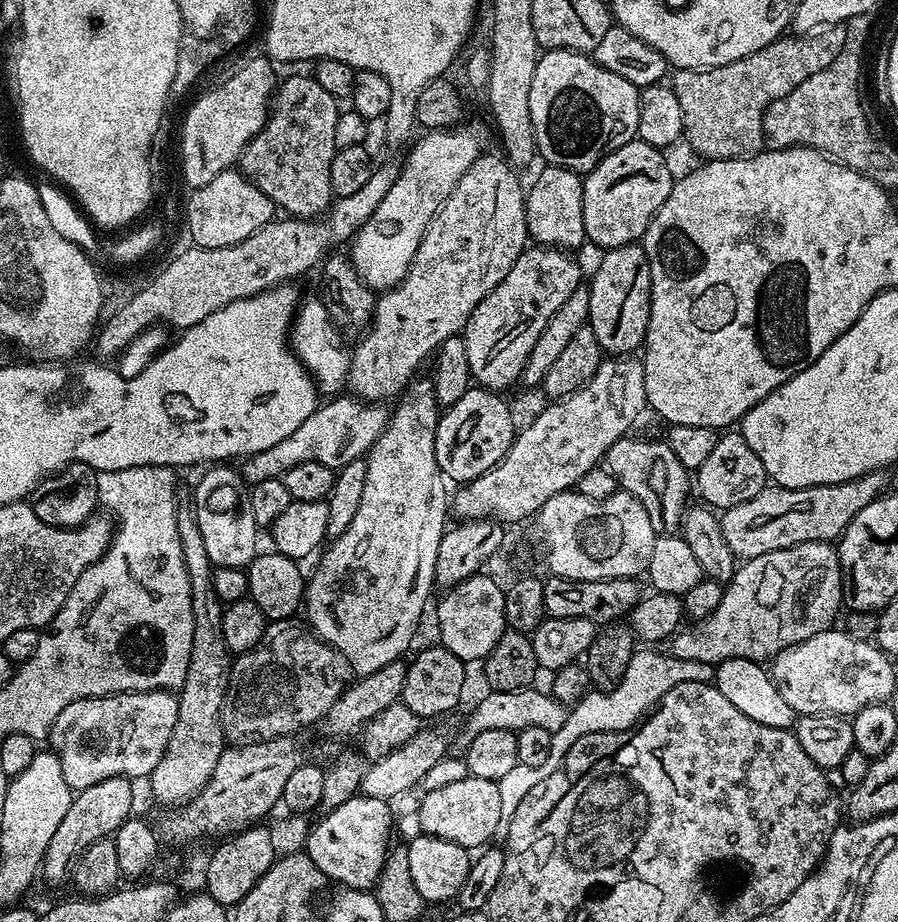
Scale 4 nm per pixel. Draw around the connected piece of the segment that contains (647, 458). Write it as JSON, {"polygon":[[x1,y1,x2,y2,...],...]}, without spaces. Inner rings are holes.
{"polygon":[[632,434,625,436,617,447,604,455,603,463,616,477,619,487,642,502,642,510,650,514,650,526,654,526,657,534,679,533,684,511,690,504,689,469,674,458,674,450,670,450,663,439,635,440,634,437]]}

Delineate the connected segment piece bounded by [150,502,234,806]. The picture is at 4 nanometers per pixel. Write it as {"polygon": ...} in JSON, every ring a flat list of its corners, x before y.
{"polygon":[[177,503,176,517,178,538,182,542,186,574,190,578,192,591,194,642,190,642,190,666,186,666,184,685,178,689,178,722,174,722,174,734,170,734,170,742,150,777,152,796,158,803,168,804,164,806,179,806,193,800,210,782,214,766,218,766,218,758,226,747,220,711,226,698,234,659,226,646,226,638,222,638,225,605,221,604,212,589,214,565,206,554,202,530,198,530,196,525,196,509,191,503]]}

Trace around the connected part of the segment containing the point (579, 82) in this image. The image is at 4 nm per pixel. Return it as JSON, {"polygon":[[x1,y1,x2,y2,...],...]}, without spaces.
{"polygon":[[565,48,545,51,537,59,534,78,530,81,530,118,534,122,539,155,545,156,548,159,545,161,557,168,581,174,593,172,603,156,637,139,639,101,640,89,626,82,626,78,610,74,610,70,598,66,591,55,571,52]]}

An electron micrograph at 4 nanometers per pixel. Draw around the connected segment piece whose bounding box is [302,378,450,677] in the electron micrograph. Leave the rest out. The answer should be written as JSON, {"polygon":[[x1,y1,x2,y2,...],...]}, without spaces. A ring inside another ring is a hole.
{"polygon":[[413,379,412,383,404,389,402,395,395,401,391,414,388,417,386,430,374,442,374,446,368,451,366,457,368,466,366,468,366,486,362,489,362,502,358,505,358,514,354,514,354,522,350,524,341,536,335,537,323,549,322,555,315,561,316,569,313,570,312,576,307,577,306,591,304,594,303,611,308,611,307,623,311,631,315,632,324,643,329,644,331,648,340,656,345,665,348,664,356,671,357,677,369,676,376,670,381,670,387,663,401,659,405,654,404,651,412,644,412,635,416,632,416,627,420,624,420,619,424,616,424,607,428,604,428,599,434,593,436,583,436,563,438,562,438,542,442,542,446,525,450,517,450,488,446,483,446,477,438,466,438,458,434,450,434,438,436,437,436,427,440,421,441,405,436,402,436,386,431,379,420,380]]}

